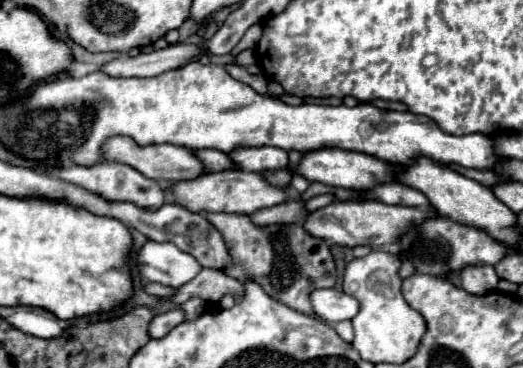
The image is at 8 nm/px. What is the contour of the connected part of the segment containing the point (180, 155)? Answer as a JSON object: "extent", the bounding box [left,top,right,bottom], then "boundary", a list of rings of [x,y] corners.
{"extent":[103,137,207,181],"boundary":[[[111,137],[103,145],[103,157],[109,161],[119,161],[119,163],[131,165],[133,169],[139,169],[139,173],[143,173],[145,177],[151,177],[153,181],[191,181],[191,179],[207,173],[207,169],[203,169],[203,163],[187,147],[167,145],[167,143],[165,145],[139,147],[129,137]]]}

